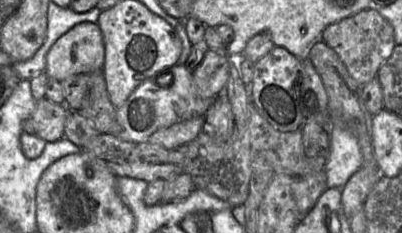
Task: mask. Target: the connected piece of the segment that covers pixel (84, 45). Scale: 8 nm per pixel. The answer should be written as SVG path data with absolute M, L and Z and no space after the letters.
M81 22L62 35L46 54L45 73L59 82L71 75L90 74L103 69L105 46L103 35L97 23Z

